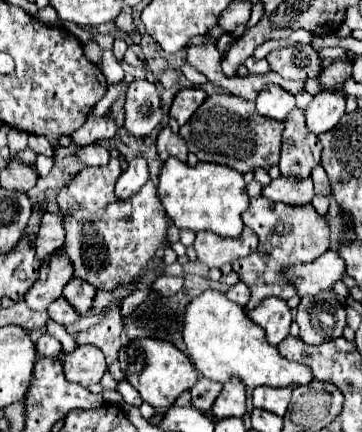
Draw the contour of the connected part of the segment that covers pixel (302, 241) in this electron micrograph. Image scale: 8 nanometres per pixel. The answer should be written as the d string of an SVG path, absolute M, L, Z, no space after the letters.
M256 196L256 198L250 200L250 206L242 214L242 220L260 238L260 244L258 244L254 254L250 254L248 258L232 262L232 270L238 274L240 282L244 282L252 292L252 298L246 304L246 310L252 310L252 308L260 306L260 302L264 298L270 298L270 296L288 300L290 296L296 294L296 290L294 290L294 286L288 284L288 280L280 272L288 264L312 262L320 254L324 254L328 250L330 232L328 232L326 218L322 218L314 210L312 204L288 206L288 204L272 202L272 200L264 198L264 196Z

